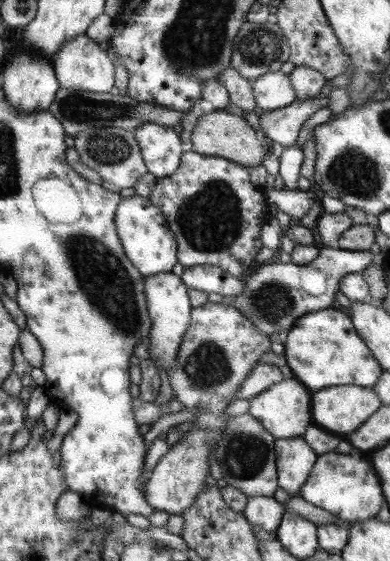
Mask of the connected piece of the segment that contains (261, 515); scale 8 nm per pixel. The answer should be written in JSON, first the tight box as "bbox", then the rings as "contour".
{"bbox":[241,496,284,534],"contour":[[[252,496],[247,497],[247,503],[241,513],[248,519],[249,524],[259,526],[265,532],[276,534],[284,511],[283,505],[275,501],[273,497]]]}

